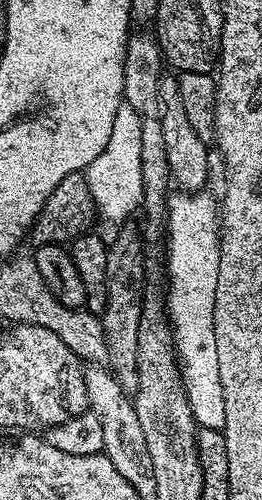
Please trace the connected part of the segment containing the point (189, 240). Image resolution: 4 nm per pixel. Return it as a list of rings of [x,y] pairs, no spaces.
[[[200,190],[190,194],[172,195],[167,201],[167,300],[165,296],[165,315],[169,321],[169,327],[173,333],[173,347],[177,353],[177,363],[183,377],[183,393],[191,404],[191,413],[195,415],[195,423],[199,428],[215,428],[215,408],[219,408],[219,396],[221,395],[221,370],[217,366],[217,334],[213,334],[213,302],[217,294],[217,266],[219,265],[219,234],[221,231],[221,204],[218,199],[210,196],[210,191]]]

